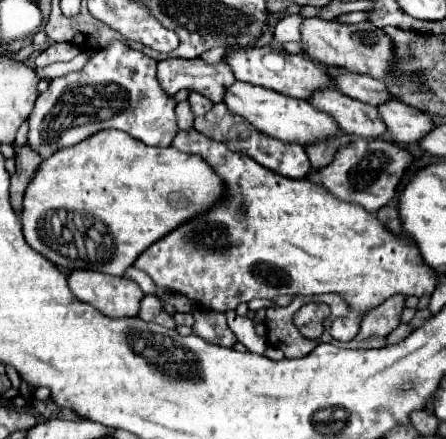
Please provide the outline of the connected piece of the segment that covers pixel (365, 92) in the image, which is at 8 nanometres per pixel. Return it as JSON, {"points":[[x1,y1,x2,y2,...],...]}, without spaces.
{"points":[[327,67,329,75,335,77,335,89,339,89,341,93,359,99,363,103,375,105,379,107,379,103,387,103,391,99,395,99,395,95,389,93,387,85,379,79,373,79,369,75,357,75,357,73,349,73,345,69,333,69]]}

